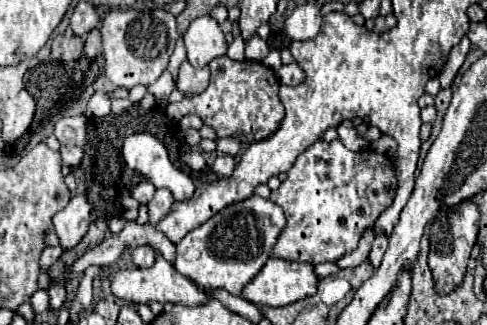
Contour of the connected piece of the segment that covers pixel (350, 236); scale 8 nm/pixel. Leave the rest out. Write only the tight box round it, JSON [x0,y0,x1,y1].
[270,139,398,265]

